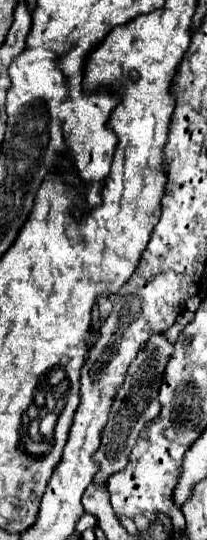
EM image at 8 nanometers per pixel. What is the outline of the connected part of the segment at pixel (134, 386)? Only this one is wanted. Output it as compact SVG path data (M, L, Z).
M163 334L151 336L147 348L139 352L135 362L131 362L131 368L127 370L127 380L123 382L123 386L119 386L119 396L115 398L115 404L111 408L111 420L103 430L103 444L99 452L95 452L95 460L101 466L99 472L95 474L93 480L95 484L105 484L113 472L119 472L127 466L131 448L137 444L139 432L145 428L147 422L151 422L159 414L161 404L157 402L157 390L163 380L163 368L167 364L167 356L171 356L171 348L173 344L169 340L163 340Z

